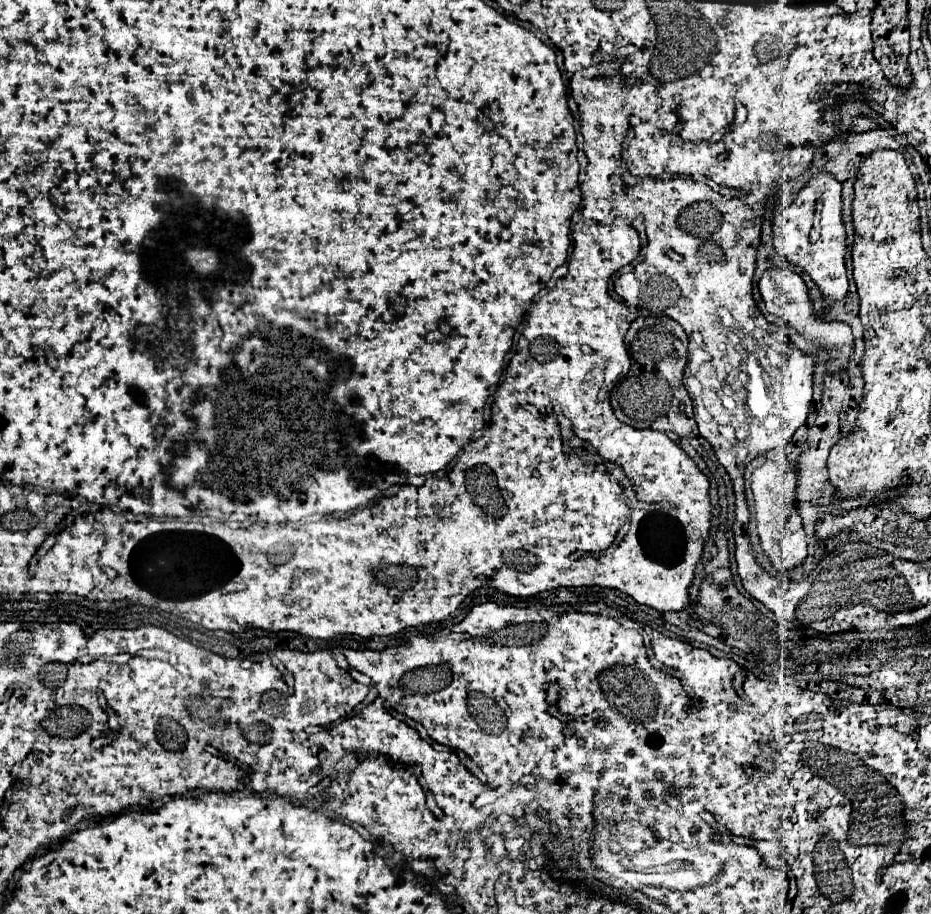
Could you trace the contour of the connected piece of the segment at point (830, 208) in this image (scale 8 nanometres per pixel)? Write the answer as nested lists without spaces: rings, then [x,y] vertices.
[[[818,172],[800,188],[796,198],[786,206],[784,222],[772,222],[776,252],[786,256],[790,264],[800,266],[807,272],[822,292],[822,296],[828,300],[828,304],[834,304],[848,294],[848,278],[844,266],[846,232],[840,216],[840,182],[828,172]]]

